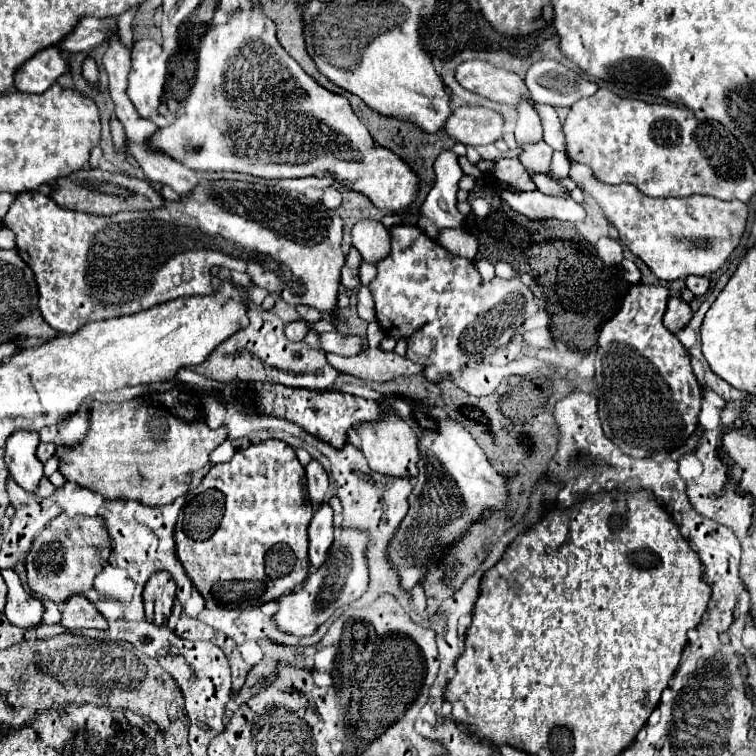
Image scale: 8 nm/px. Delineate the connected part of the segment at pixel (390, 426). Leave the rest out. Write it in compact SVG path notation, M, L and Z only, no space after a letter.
M389 407L383 413L383 417L377 421L359 423L355 431L361 437L361 451L373 471L383 475L397 475L397 477L417 475L417 459L419 459L417 433L407 421L399 417L399 413L393 407Z

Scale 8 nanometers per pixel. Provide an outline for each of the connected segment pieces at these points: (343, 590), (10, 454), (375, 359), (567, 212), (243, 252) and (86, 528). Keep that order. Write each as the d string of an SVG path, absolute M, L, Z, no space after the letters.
M337 527L335 541L329 549L327 561L309 573L303 581L301 589L295 589L279 599L279 611L275 613L277 625L281 631L305 637L315 633L315 629L325 623L337 607L343 607L355 599L359 599L369 585L369 567L367 567L367 547L369 547L369 533L355 529L355 527Z
M15 431L5 445L9 475L27 491L33 491L43 477L43 463L37 459L39 433Z
M373 321L367 327L367 341L369 341L367 351L355 357L341 357L335 353L325 353L325 357L337 371L355 375L365 381L389 381L399 375L419 375L423 371L419 363L413 363L407 357L397 355L395 351L383 353L379 349L381 339L383 339L383 331Z
M523 191L523 193L505 193L505 201L521 215L529 219L559 219L559 221L579 221L585 217L581 205L573 199L549 197L541 191Z
M203 181L199 183L193 191L189 191L189 195L181 195L179 201L167 201L163 203L161 209L153 209L153 211L125 211L125 213L115 213L115 215L89 215L89 213L79 213L79 211L69 211L69 209L61 209L53 199L49 199L47 195L41 193L21 193L17 203L13 203L13 207L9 209L9 215L3 219L5 227L11 229L15 233L15 241L17 241L17 251L21 255L21 259L31 267L37 287L41 291L41 315L43 319L61 333L73 333L77 331L81 325L89 323L89 321L103 321L103 319L111 319L111 317L119 317L119 315L131 315L143 309L149 309L153 305L171 301L171 299L179 299L179 297L191 297L191 295L209 295L214 288L211 287L211 267L219 265L219 267L227 267L227 269L239 269L239 271L247 271L251 273L251 279L255 281L255 285L267 289L269 293L281 293L283 285L285 285L285 301L289 305L309 305L313 309L317 309L323 319L331 319L337 315L337 295L341 289L339 283L339 275L341 275L341 267L345 263L345 255L341 251L341 227L343 221L339 219L339 215L335 211L325 209L323 205L303 205L299 201L293 199L283 199L283 191L279 187L267 187L261 183L243 183L243 181Z
M59 515L51 521L27 555L27 583L37 597L47 597L53 603L63 603L69 595L85 595L93 587L95 575L107 565L111 555L111 539L105 529L103 517L67 519Z

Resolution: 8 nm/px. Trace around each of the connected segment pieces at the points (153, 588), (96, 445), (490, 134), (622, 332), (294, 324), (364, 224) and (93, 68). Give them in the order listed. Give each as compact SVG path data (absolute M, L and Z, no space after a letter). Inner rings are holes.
M157 571L149 577L143 589L143 601L145 601L145 615L151 623L165 623L173 601L175 601L177 585L169 571Z
M95 401L91 407L89 419L89 435L81 447L73 447L73 451L61 451L57 447L57 457L61 459L59 471L67 481L75 481L85 489L91 489L105 499L137 499L145 505L167 505L175 501L179 495L189 491L191 475L209 463L209 455L227 439L227 427L209 429L205 419L181 421L167 409L151 403L151 401L129 401L129 403L99 403Z
M457 107L443 131L463 145L489 145L503 137L505 117L487 107Z
M637 283L625 295L621 309L601 327L595 359L595 379L599 383L599 419L605 435L621 447L629 457L667 455L681 447L697 429L697 415L701 409L701 391L693 375L691 357L677 337L663 327L663 313L669 299L669 289L661 285Z
M291 321L285 325L285 337L289 341L301 341L307 335L307 323L305 321Z
M363 219L353 225L353 247L361 253L363 261L377 263L389 253L389 229L379 221Z
M87 57L85 63L83 63L83 77L85 77L89 83L97 83L97 79L99 79L97 65L95 65L95 61L93 61L91 57Z

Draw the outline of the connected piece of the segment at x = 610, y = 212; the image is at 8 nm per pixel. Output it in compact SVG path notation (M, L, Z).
M571 163L571 177L601 205L609 223L619 229L619 239L659 279L687 279L689 275L711 275L737 247L745 223L747 205L741 201L719 201L715 197L655 199L641 195L633 185L609 187L591 177L589 167Z

